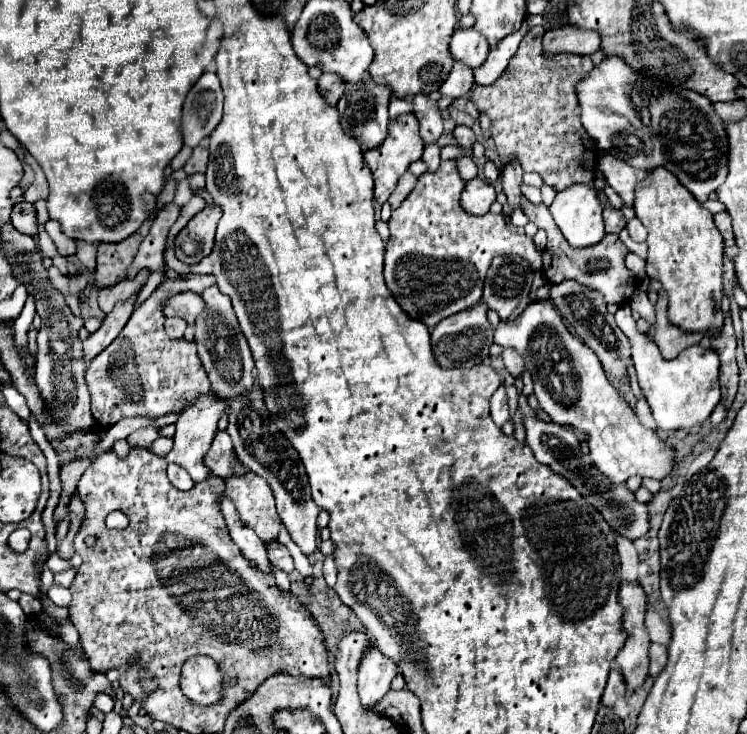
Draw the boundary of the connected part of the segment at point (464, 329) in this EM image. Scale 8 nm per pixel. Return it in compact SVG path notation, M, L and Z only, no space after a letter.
M480 301L478 305L464 309L462 313L454 313L454 317L446 317L440 321L432 331L432 351L436 361L450 369L450 367L474 367L478 363L488 361L490 347L494 345L494 327L488 321L488 305Z

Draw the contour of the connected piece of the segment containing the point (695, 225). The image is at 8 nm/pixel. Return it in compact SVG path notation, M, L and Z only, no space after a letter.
M656 167L648 171L648 177L638 183L636 197L634 197L634 211L636 217L648 229L648 261L646 273L650 279L658 279L668 293L668 319L688 331L702 331L710 333L710 329L718 329L722 325L722 249L724 241L720 231L712 221L712 213L702 207L702 203L694 201L694 195L666 169Z

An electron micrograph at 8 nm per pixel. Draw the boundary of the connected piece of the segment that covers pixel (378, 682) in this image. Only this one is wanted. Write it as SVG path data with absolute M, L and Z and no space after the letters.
M370 647L366 651L366 657L362 657L362 665L358 669L358 693L360 703L366 711L374 709L378 701L382 701L382 697L390 691L394 677L394 661L384 657L376 647Z

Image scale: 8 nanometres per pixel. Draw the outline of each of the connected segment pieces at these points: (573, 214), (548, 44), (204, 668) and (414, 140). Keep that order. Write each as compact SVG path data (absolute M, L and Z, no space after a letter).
M572 185L560 191L550 205L550 213L572 247L598 243L606 231L598 193L588 185Z
M568 21L566 25L558 25L554 29L550 29L544 35L544 53L546 57L554 57L558 53L578 53L578 55L594 55L600 49L600 33L590 31L590 29L578 29L572 27Z
M194 655L182 665L180 689L196 705L214 705L224 697L222 671L212 657Z
M412 113L398 115L388 123L388 137L386 141L376 147L376 149L366 149L364 151L364 161L370 167L374 175L374 197L378 203L386 203L388 197L392 195L398 179L408 171L412 161L418 161L424 151L424 141L418 135L418 121L414 121Z

